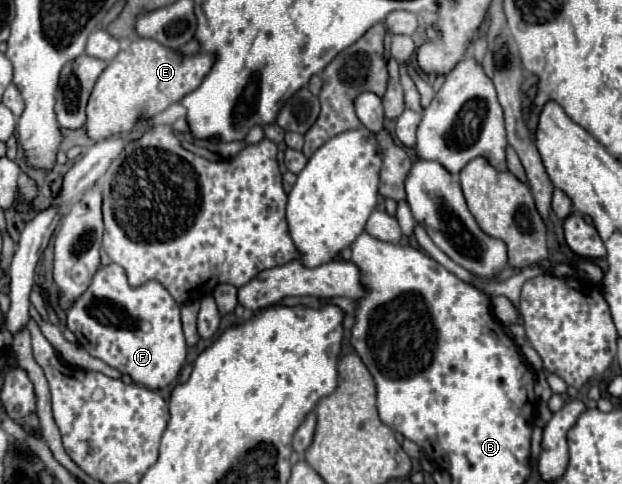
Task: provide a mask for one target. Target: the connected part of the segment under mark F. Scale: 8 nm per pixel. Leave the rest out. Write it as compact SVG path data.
M111 263L95 273L91 287L67 311L67 327L91 357L129 375L137 385L163 389L177 379L187 357L179 311L179 305L159 281L131 287L123 267Z

